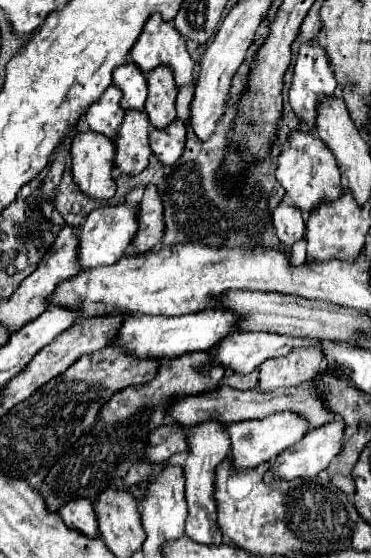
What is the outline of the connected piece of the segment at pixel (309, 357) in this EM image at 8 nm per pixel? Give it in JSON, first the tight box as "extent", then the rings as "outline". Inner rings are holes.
{"extent":[259,345,323,391],"outline":[[[311,345],[305,349],[291,349],[283,357],[267,359],[259,365],[259,383],[263,391],[277,387],[297,387],[299,383],[311,381],[319,373],[323,361],[321,345]]]}

